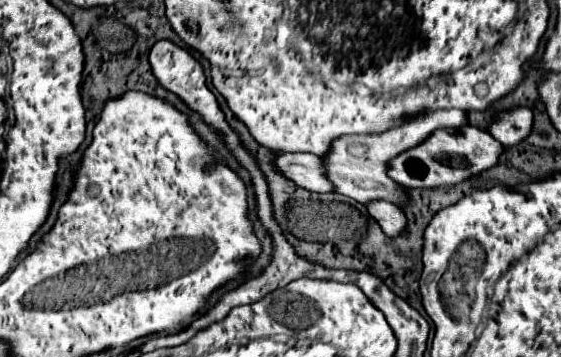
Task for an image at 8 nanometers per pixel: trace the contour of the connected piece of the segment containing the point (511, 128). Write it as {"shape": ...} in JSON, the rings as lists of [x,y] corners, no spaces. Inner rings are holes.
{"shape":[[[514,108],[502,114],[498,120],[492,122],[488,132],[504,144],[504,148],[512,148],[520,144],[532,132],[532,110],[530,108]]]}

